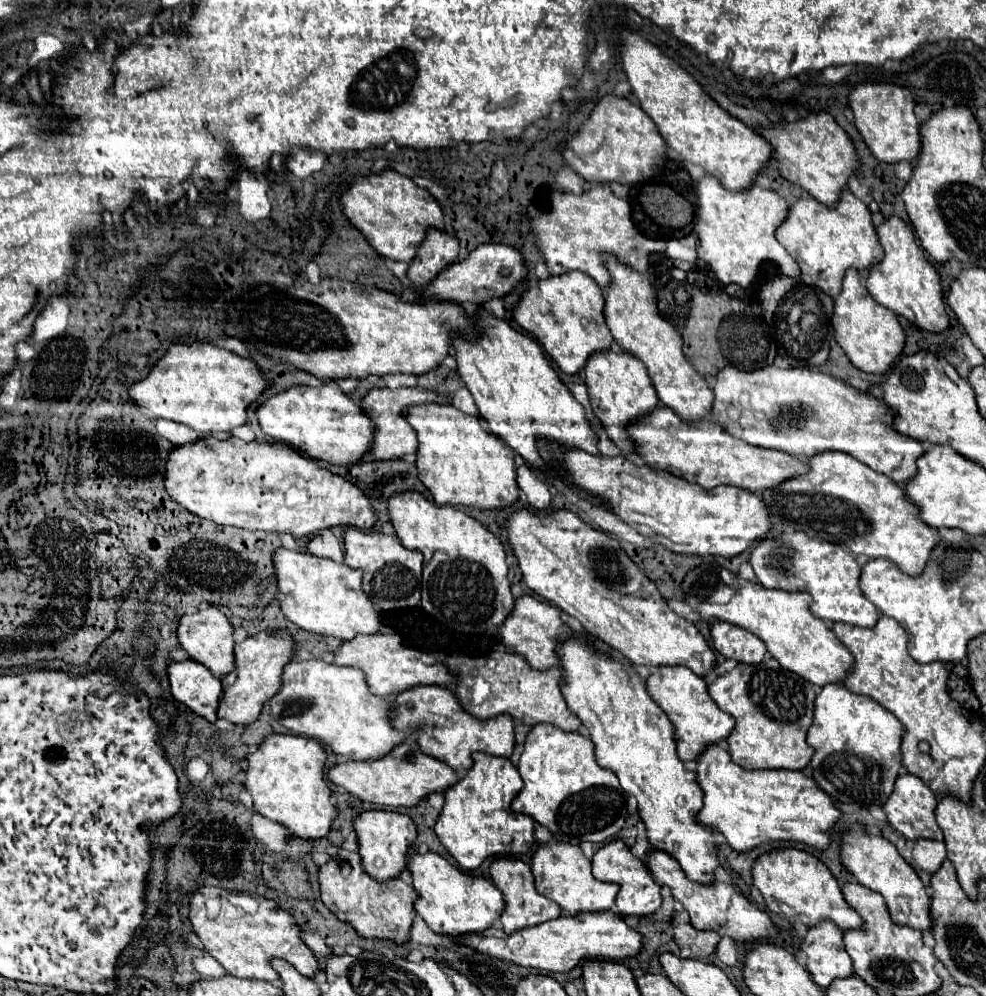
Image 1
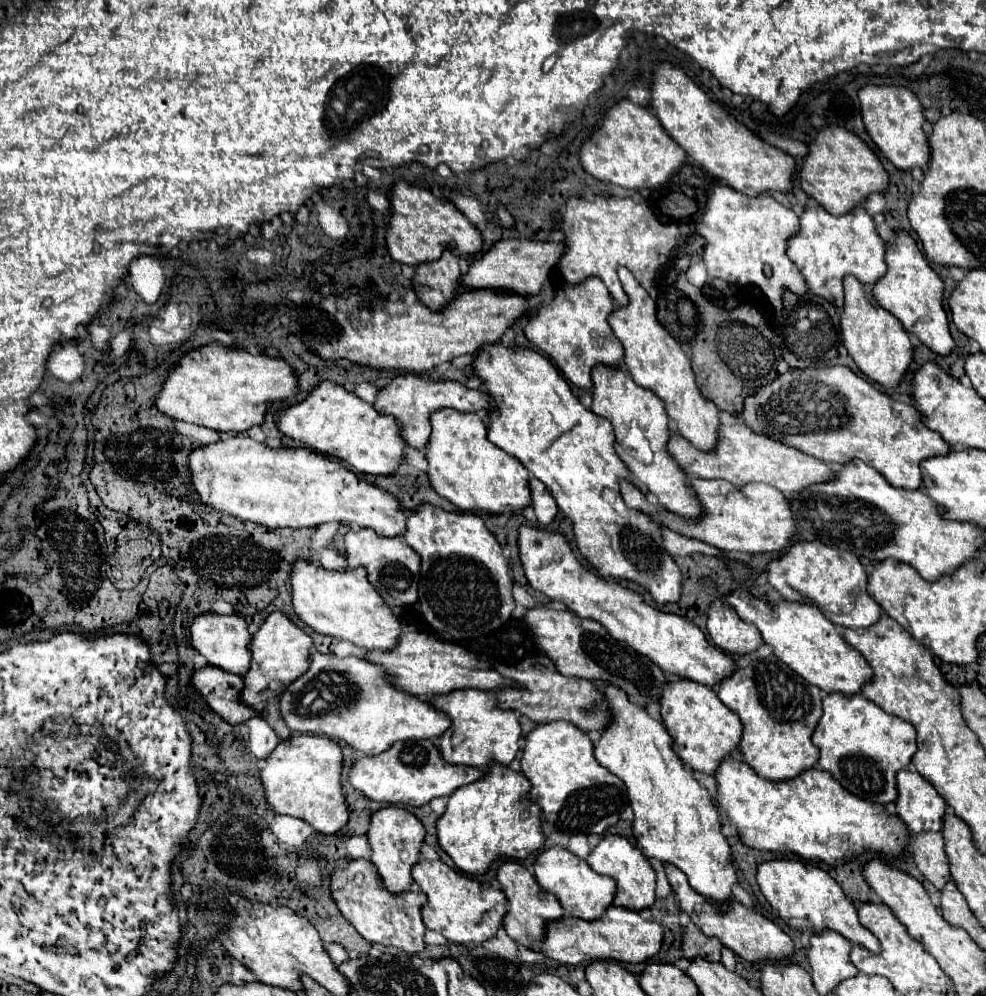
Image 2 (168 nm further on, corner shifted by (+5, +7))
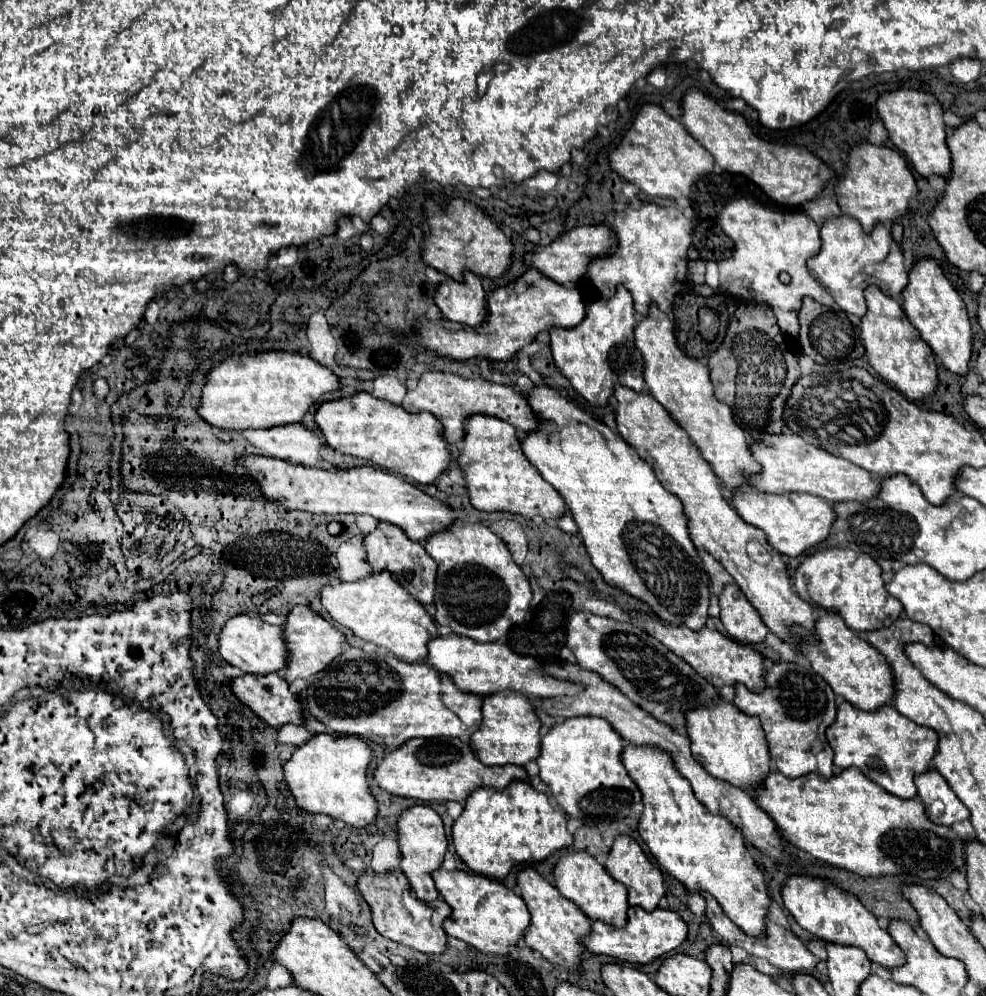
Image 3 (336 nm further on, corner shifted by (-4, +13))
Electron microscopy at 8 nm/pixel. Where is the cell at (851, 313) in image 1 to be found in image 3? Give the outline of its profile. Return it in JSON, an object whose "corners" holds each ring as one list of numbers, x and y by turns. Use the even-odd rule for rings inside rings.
{"corners":[[868,286,864,296,866,296,868,312,862,318,860,336,862,336,870,366,878,372,878,376,886,384,902,392,906,398,914,402,926,400,930,394,936,392,936,386,938,386,938,368,936,368,934,352,920,338,918,330,910,324,898,300,882,294,876,286]]}

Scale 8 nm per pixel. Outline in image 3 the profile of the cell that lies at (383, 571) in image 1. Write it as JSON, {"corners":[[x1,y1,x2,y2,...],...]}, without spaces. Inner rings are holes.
{"corners":[[380,522,374,532,364,536,364,544,368,550,368,562,374,572,388,570,398,584,402,584,416,600,422,604,432,604,434,592,436,592,436,574,438,574,438,564,428,556,424,546,420,542,410,540,402,528,394,524]]}

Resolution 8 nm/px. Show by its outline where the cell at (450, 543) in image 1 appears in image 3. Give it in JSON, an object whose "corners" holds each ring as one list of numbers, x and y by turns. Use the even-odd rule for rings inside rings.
{"corners":[[460,520,460,524,454,524,454,528,438,532,430,536,424,542,426,552,436,560,438,564,438,584,436,584,436,622,442,626,450,626,458,636,472,638,476,642,494,642,510,632,510,628,520,626,526,622,530,602,532,602,532,590,526,574,522,568,514,562,508,546,500,536,490,532,480,522,468,522]]}

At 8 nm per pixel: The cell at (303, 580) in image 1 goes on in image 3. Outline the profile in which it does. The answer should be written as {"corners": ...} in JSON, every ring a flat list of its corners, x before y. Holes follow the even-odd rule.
{"corners":[[390,572,370,574,360,582,326,586,322,590,322,604,330,616,338,624,350,628,354,636,386,648,404,662,424,662,428,656,428,642,438,636,434,618,390,576]]}

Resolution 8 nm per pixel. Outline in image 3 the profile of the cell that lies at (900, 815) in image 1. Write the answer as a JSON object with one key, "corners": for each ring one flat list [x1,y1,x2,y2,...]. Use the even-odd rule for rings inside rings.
{"corners":[[930,770,916,776,916,788,918,796,926,806,926,812,936,824,952,826,954,822,970,818,968,808,952,792,952,788,946,784,938,770]]}

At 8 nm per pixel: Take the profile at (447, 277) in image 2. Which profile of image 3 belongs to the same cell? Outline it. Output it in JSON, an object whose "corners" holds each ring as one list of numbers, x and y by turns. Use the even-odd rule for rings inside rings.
{"corners":[[466,272,464,282,448,278,436,290,434,298,442,316,464,326,480,326,486,322,486,292,478,276]]}

